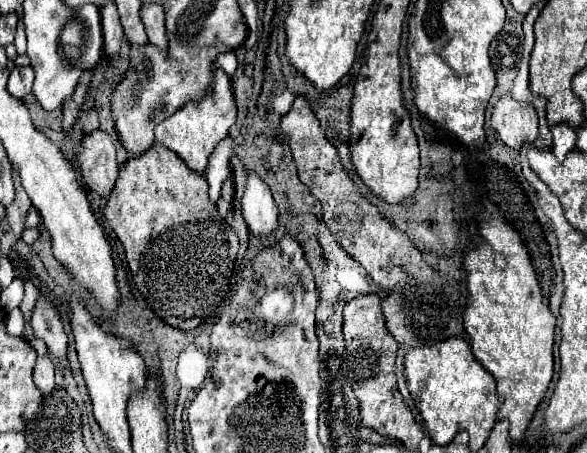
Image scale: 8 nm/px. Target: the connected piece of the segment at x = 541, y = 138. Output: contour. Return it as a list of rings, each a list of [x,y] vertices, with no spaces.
[[[536,106],[538,110],[538,116],[540,116],[540,134],[534,142],[536,148],[550,148],[552,146],[552,134],[550,134],[550,126],[548,126],[548,120],[546,120],[546,108],[540,108]]]

